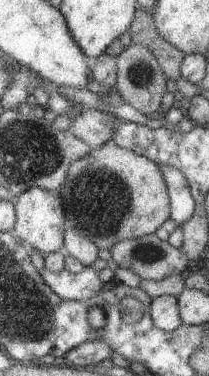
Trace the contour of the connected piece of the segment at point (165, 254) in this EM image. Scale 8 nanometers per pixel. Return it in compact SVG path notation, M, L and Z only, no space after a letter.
M154 234L117 241L109 253L111 265L129 269L143 280L159 281L169 275L181 275L189 264L181 249L171 247Z

